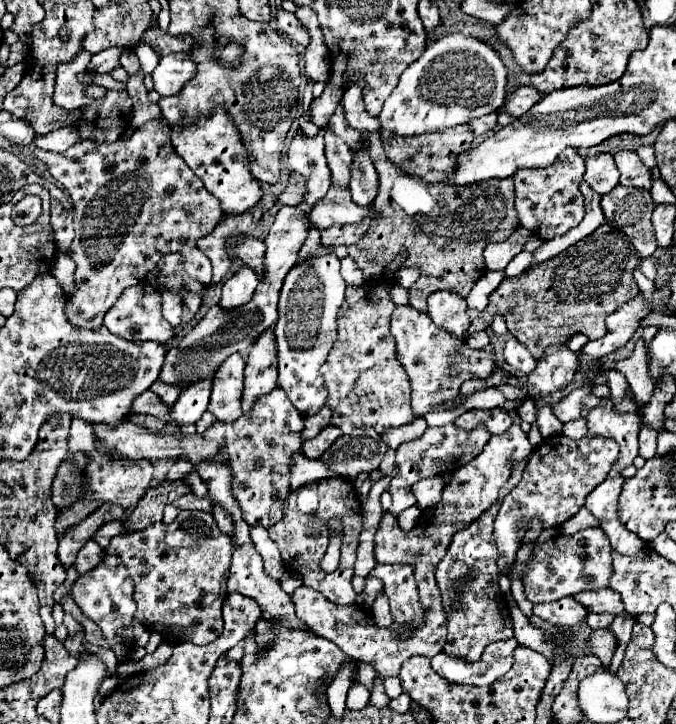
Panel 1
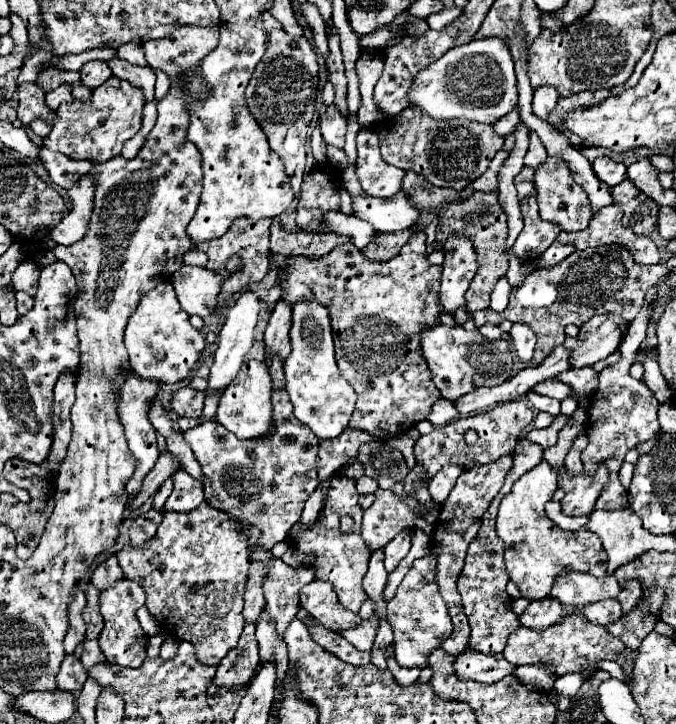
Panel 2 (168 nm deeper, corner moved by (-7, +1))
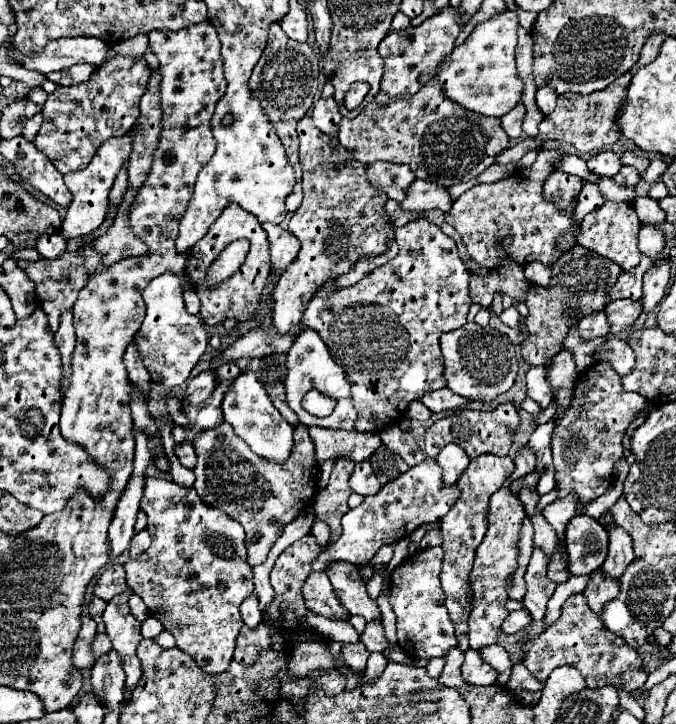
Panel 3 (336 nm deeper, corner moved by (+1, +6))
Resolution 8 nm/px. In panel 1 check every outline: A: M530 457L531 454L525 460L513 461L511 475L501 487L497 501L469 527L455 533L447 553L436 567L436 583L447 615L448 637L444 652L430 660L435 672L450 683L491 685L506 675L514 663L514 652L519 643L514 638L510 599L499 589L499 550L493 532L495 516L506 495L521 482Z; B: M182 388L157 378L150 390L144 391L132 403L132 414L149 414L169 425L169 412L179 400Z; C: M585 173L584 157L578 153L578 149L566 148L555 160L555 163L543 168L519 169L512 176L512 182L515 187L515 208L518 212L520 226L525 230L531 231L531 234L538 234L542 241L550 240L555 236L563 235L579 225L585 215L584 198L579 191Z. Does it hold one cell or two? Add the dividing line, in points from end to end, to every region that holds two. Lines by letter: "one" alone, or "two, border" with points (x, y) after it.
A: two, border (513, 638), (491, 642), (482, 651), (480, 656), (473, 661), (444, 652)
B: two, border (149, 390), (152, 390), (171, 406)
C: one

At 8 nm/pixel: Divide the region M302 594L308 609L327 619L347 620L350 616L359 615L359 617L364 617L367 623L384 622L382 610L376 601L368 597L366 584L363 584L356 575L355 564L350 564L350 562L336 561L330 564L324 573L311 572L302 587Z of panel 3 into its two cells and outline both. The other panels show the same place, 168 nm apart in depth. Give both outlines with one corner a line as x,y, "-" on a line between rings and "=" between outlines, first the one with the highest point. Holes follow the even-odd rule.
336,561
326,568
324,574
330,578
330,583
342,607
350,616
364,617
367,623
371,621
384,622
382,610
376,601
368,597
366,584
356,575
355,564
347,561
=
311,572
302,587
302,594
308,609
327,619
347,620
350,614
342,607
330,578
324,574

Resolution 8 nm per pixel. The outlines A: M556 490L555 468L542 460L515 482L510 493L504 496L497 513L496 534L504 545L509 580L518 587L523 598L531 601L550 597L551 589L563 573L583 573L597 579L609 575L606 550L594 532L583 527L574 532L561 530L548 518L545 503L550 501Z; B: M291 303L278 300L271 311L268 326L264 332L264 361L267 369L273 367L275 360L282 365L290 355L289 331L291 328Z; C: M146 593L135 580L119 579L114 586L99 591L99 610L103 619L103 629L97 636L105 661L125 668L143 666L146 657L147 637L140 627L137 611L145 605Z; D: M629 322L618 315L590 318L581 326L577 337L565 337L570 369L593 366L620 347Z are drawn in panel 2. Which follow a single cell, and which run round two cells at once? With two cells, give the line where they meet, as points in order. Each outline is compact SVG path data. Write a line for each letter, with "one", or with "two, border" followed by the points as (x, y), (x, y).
A: one
B: one
C: one
D: one

